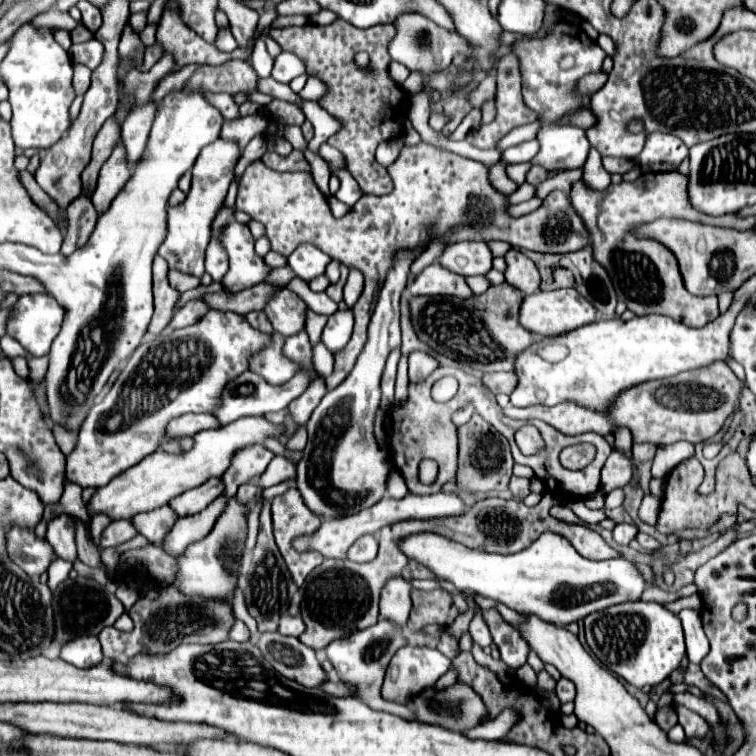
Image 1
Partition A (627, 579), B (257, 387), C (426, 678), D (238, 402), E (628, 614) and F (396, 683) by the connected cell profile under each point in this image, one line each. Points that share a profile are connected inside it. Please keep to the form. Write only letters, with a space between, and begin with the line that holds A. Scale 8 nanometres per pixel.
A
B D
C F
E

